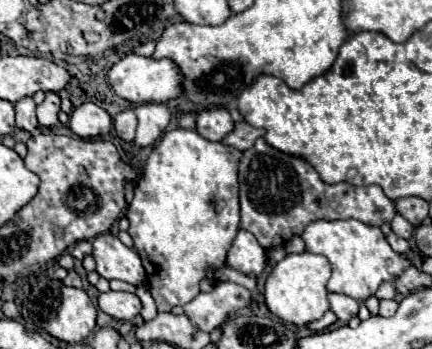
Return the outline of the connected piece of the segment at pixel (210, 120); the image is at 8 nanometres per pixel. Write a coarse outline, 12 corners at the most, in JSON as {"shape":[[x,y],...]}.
{"shape":[[227,109],[201,111],[195,117],[195,131],[221,141],[233,129]]}

